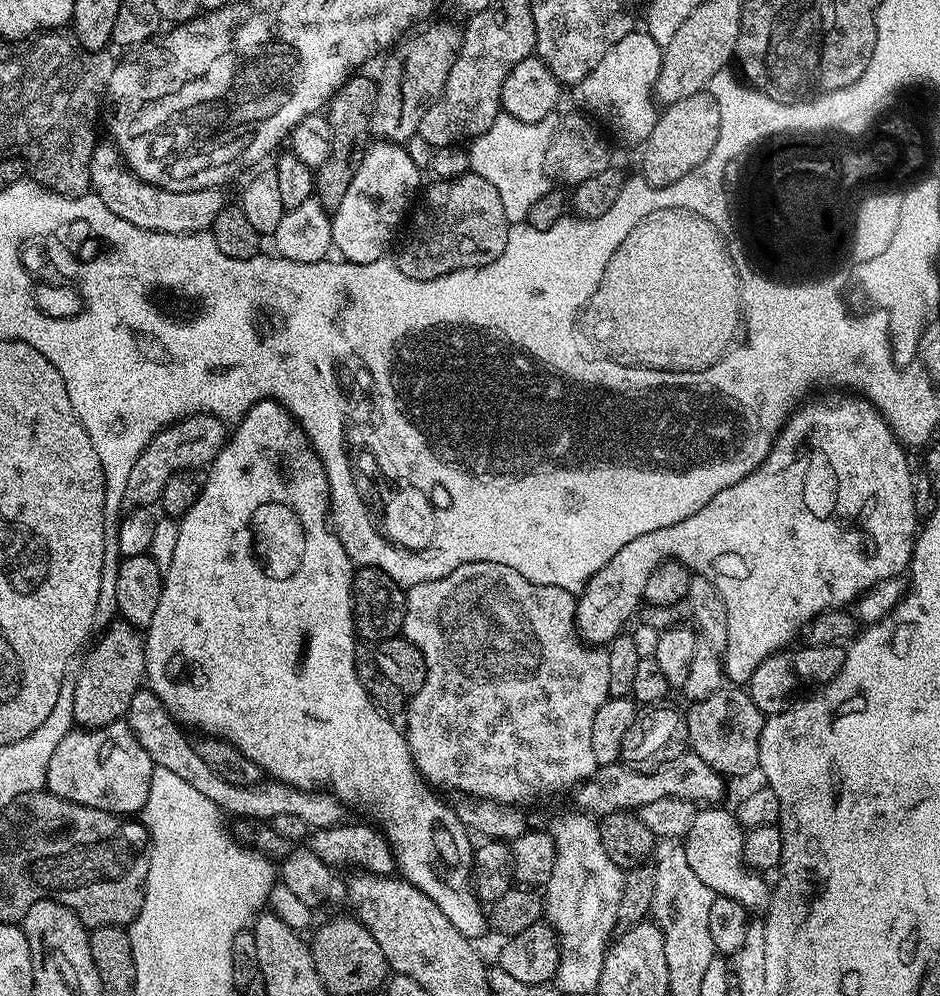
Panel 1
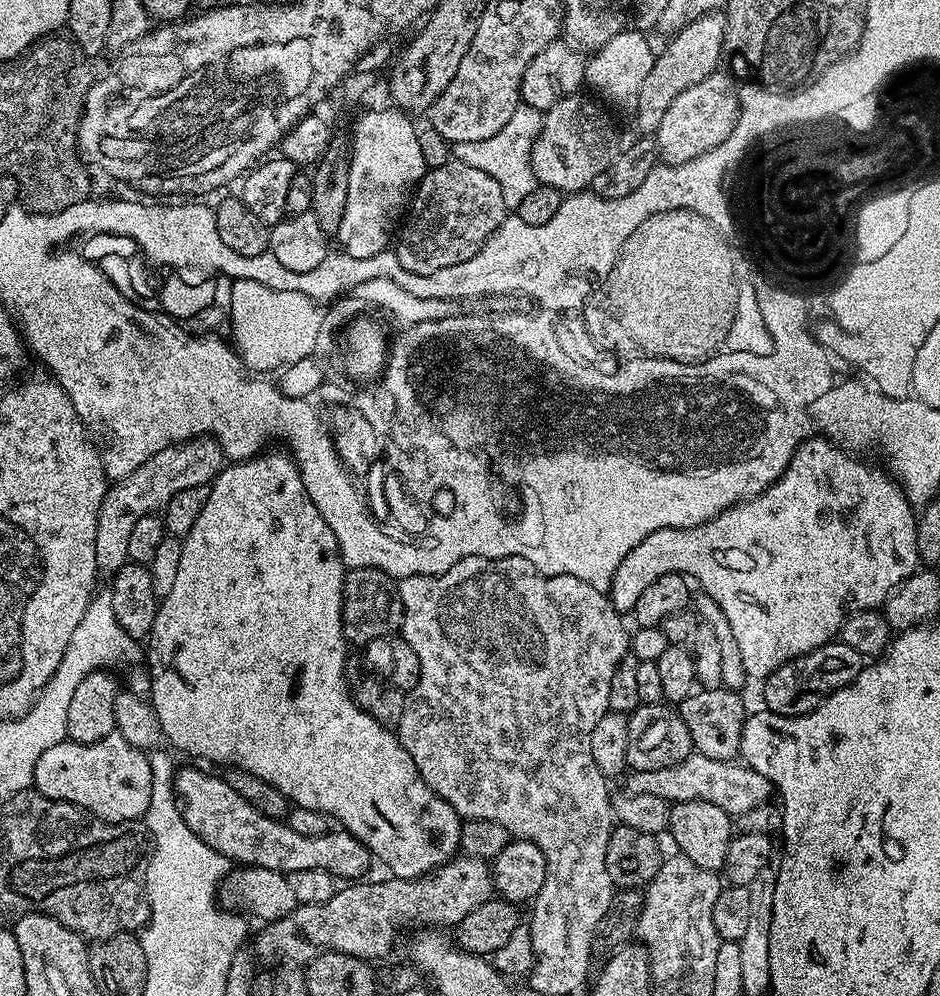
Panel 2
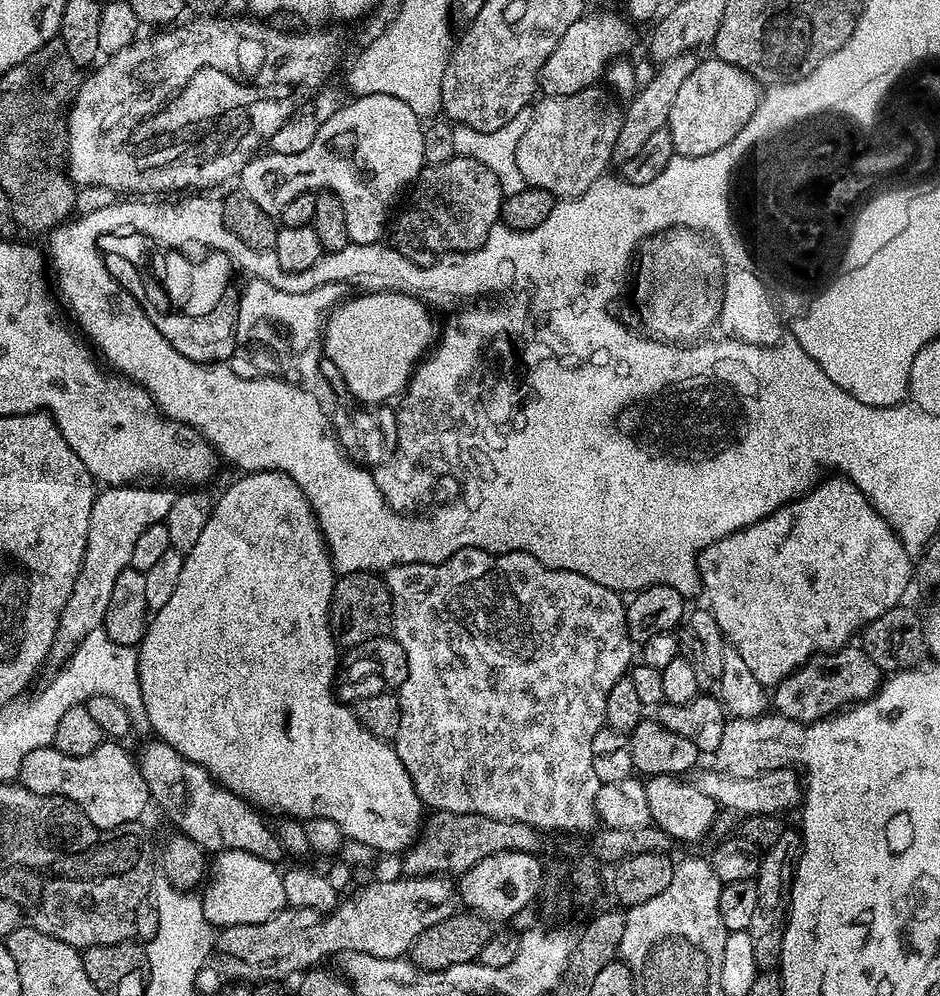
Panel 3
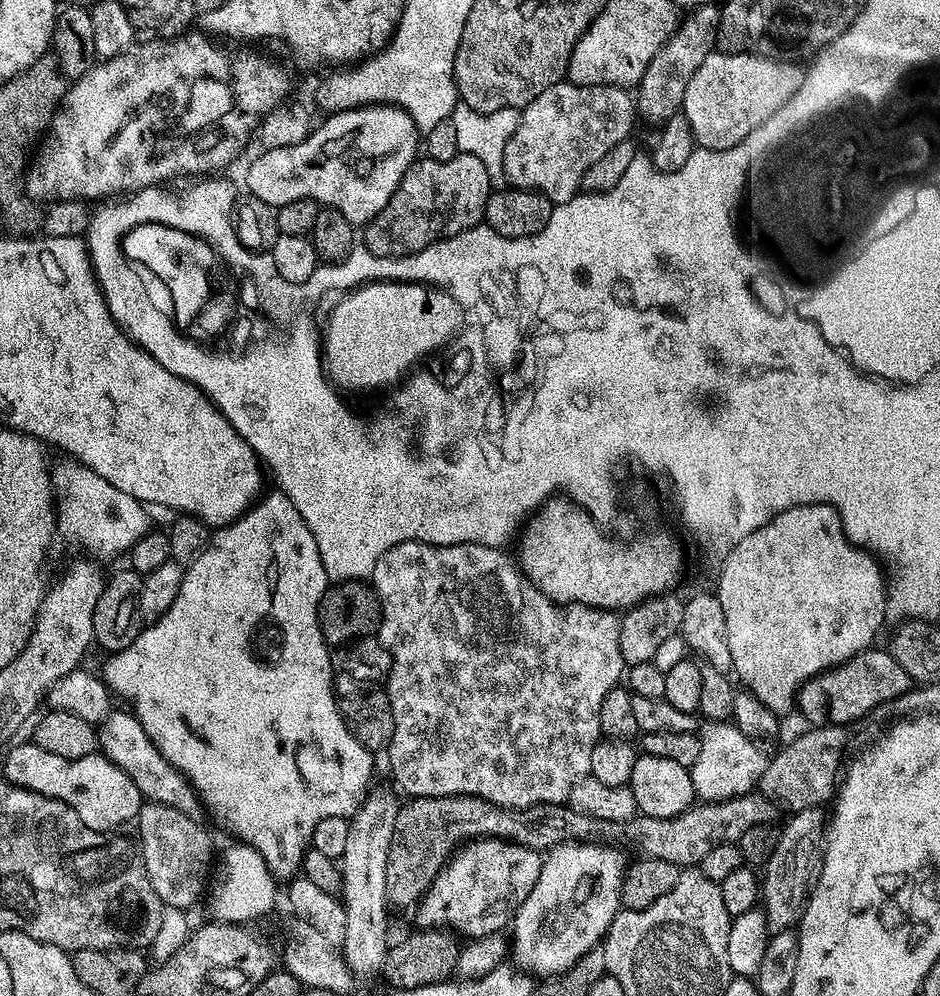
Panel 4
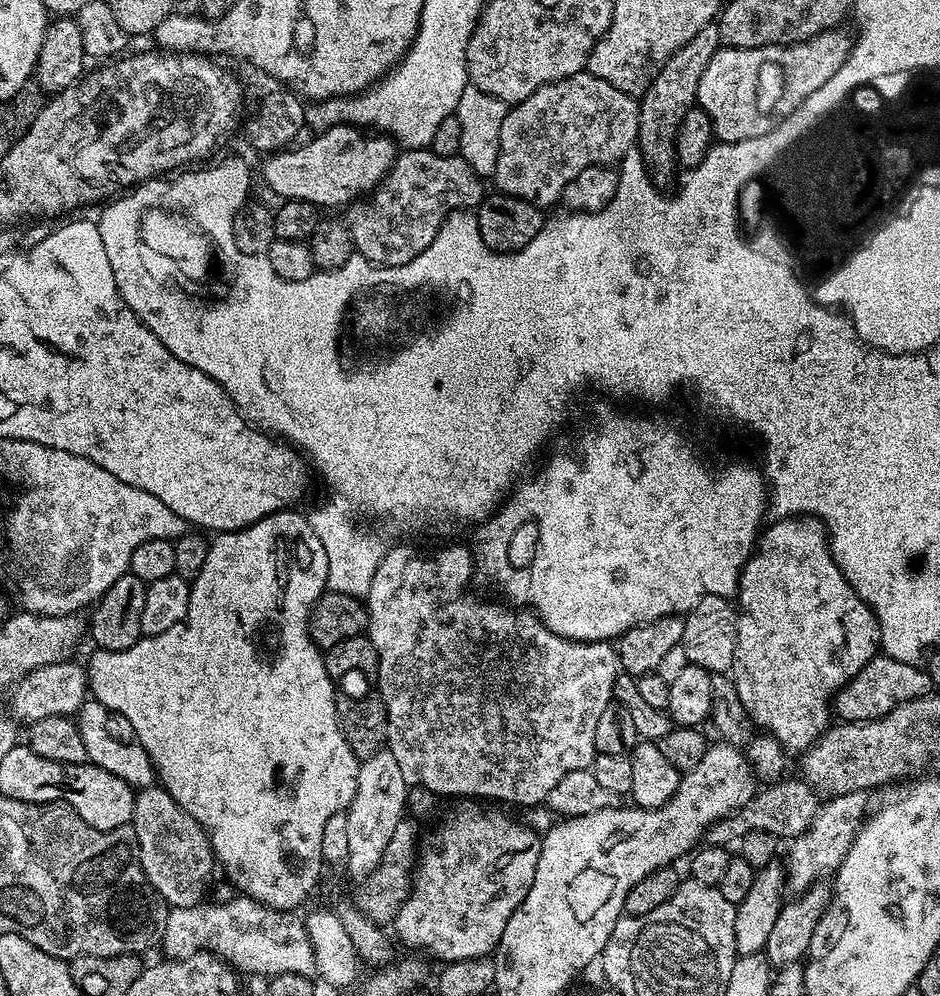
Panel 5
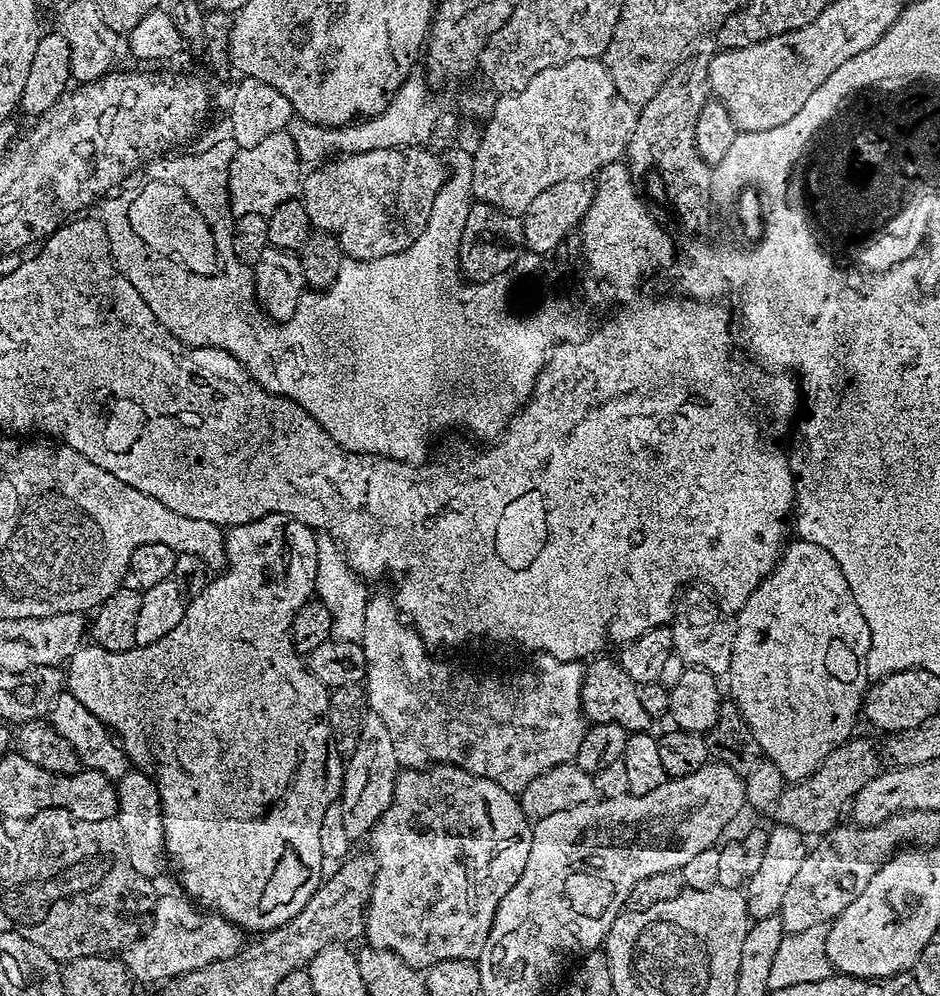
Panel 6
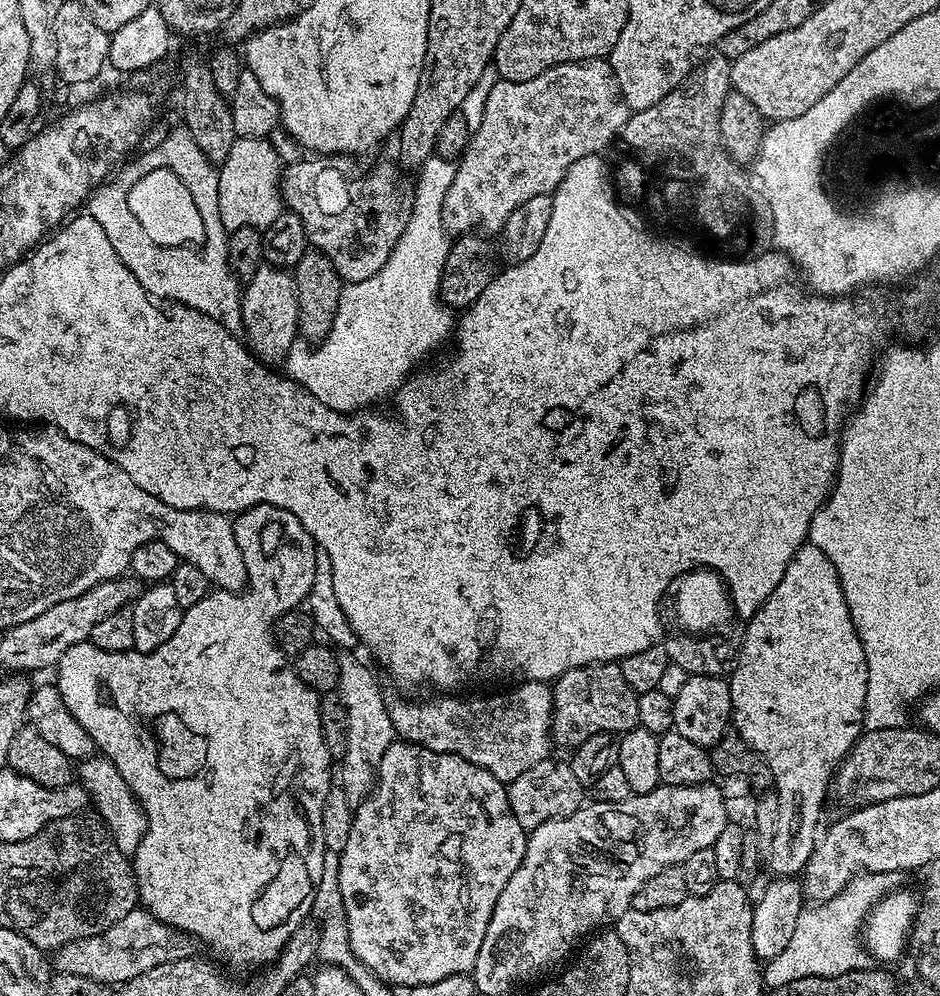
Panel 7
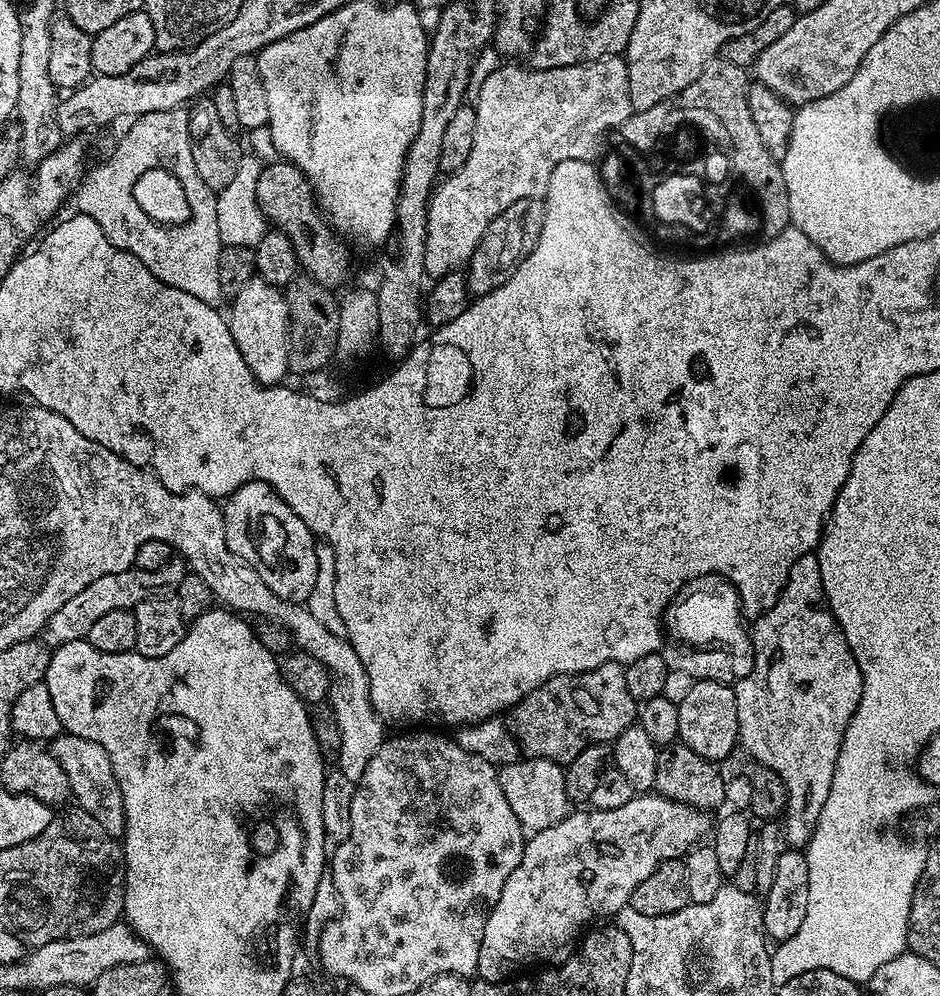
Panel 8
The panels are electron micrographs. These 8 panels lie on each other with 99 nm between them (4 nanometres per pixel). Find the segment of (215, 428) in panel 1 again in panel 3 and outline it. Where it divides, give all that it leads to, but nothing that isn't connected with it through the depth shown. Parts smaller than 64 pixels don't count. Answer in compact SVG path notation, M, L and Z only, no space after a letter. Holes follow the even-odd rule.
M139 483L108 486L97 491L96 501L90 510L90 530L86 534L84 561L74 582L74 590L60 615L56 640L52 644L53 661L67 660L82 637L103 625L114 582L118 574L131 565L134 546L142 530L164 521L166 514L170 514L170 506L174 506L176 495L168 486L141 486Z

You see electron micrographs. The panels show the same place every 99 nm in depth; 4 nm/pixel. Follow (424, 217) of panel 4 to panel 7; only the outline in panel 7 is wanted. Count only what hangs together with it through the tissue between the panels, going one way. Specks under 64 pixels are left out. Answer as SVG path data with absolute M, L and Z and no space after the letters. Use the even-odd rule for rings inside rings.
M348 154L308 159L312 160L301 158L283 169L280 177L283 207L298 214L309 245L330 258L341 281L353 284L378 274L402 238L410 215L410 200L406 192L404 196L397 165L380 164L363 172Z

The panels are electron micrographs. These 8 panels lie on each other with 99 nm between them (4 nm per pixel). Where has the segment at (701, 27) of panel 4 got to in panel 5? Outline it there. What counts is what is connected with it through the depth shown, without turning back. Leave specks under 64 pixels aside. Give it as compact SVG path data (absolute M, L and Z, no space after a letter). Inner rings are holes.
M713 22L702 26L682 50L678 50L662 66L662 70L654 78L652 85L639 97L640 117L638 118L638 134L636 139L644 162L653 173L668 172L676 164L676 129L682 118L686 118L696 104L698 82L702 82L702 70L714 58L714 54L722 47L720 42L719 23Z

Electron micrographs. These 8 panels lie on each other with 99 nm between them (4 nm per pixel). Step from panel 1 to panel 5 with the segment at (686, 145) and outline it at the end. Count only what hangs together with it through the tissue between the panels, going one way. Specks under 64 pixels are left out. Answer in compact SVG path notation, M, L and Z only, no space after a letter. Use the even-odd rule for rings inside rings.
M844 30L820 32L814 38L803 40L797 44L775 44L761 48L725 48L721 47L710 58L706 70L702 70L702 82L698 82L696 104L699 111L706 113L712 123L712 131L717 141L726 144L737 144L750 138L758 138L766 134L774 125L786 119L799 104L806 102L818 86L830 82L834 74L848 57L853 41L848 40Z

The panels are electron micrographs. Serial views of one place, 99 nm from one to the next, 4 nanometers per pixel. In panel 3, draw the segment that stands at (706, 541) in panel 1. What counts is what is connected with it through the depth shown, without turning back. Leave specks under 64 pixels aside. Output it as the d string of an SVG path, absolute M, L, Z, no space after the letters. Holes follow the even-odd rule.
M843 478L832 479L836 480L830 481L829 484L827 482L817 484L811 492L804 493L788 504L781 504L780 509L774 514L706 546L700 554L702 592L705 597L708 595L707 603L710 605L710 611L714 614L725 641L736 648L738 654L742 654L754 678L758 678L758 682L762 682L765 686L775 686L779 680L798 670L817 652L835 652L836 649L845 647L851 641L848 639L852 635L853 639L870 622L874 622L874 618L886 614L886 610L897 607L903 601L900 599L903 598L908 583L913 583L914 580L914 556L900 540L900 535L869 502L868 496L862 494L862 490L858 490L858 486Z

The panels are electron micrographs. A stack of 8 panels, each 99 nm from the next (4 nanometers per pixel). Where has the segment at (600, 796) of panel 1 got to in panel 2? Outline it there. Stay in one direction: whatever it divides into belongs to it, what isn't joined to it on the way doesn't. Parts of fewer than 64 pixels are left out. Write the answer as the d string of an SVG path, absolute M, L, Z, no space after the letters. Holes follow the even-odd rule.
M697 751L682 758L682 762L674 762L674 766L666 766L663 770L629 771L627 780L627 791L634 794L654 794L654 798L662 798L672 804L694 800L714 802L714 806L722 806L722 810L726 810L733 818L746 814L746 810L769 803L774 796L772 783L747 764L736 760L706 758Z

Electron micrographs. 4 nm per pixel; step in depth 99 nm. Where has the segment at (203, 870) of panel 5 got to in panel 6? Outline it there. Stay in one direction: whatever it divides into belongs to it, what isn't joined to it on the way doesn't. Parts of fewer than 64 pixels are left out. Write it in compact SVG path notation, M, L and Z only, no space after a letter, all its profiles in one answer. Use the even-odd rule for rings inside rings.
M129 770L121 780L115 781L115 786L118 810L114 818L118 826L122 826L122 838L126 838L126 854L130 854L130 863L138 874L156 878L166 865L164 819L156 783L145 772Z

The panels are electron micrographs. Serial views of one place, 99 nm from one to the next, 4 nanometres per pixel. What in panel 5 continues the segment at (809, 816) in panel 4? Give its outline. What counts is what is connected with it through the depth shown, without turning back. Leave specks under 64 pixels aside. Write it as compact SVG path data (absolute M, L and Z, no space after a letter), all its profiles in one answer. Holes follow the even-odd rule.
M851 792L841 796L833 796L825 799L816 811L814 822L802 834L791 837L788 848L788 857L782 860L782 867L786 877L786 888L789 893L799 894L813 887L824 875L835 873L840 863L846 858L846 854L852 845L852 839L856 837L856 831L866 819L869 811L869 793Z

